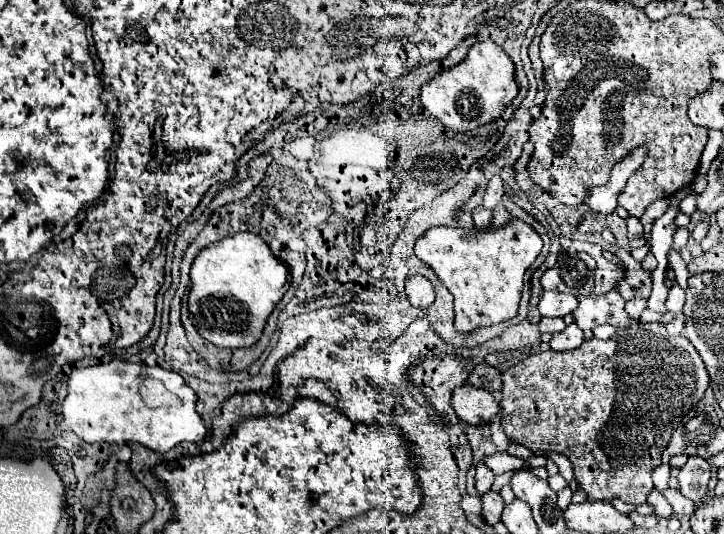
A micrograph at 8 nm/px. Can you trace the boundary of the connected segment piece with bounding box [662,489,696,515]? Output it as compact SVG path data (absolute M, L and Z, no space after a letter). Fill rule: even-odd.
M666 489L666 491L662 491L662 495L666 497L666 501L672 505L672 509L674 509L674 513L682 513L682 515L692 515L694 513L694 503L690 501L690 499L686 499L686 497L682 497L676 489Z

